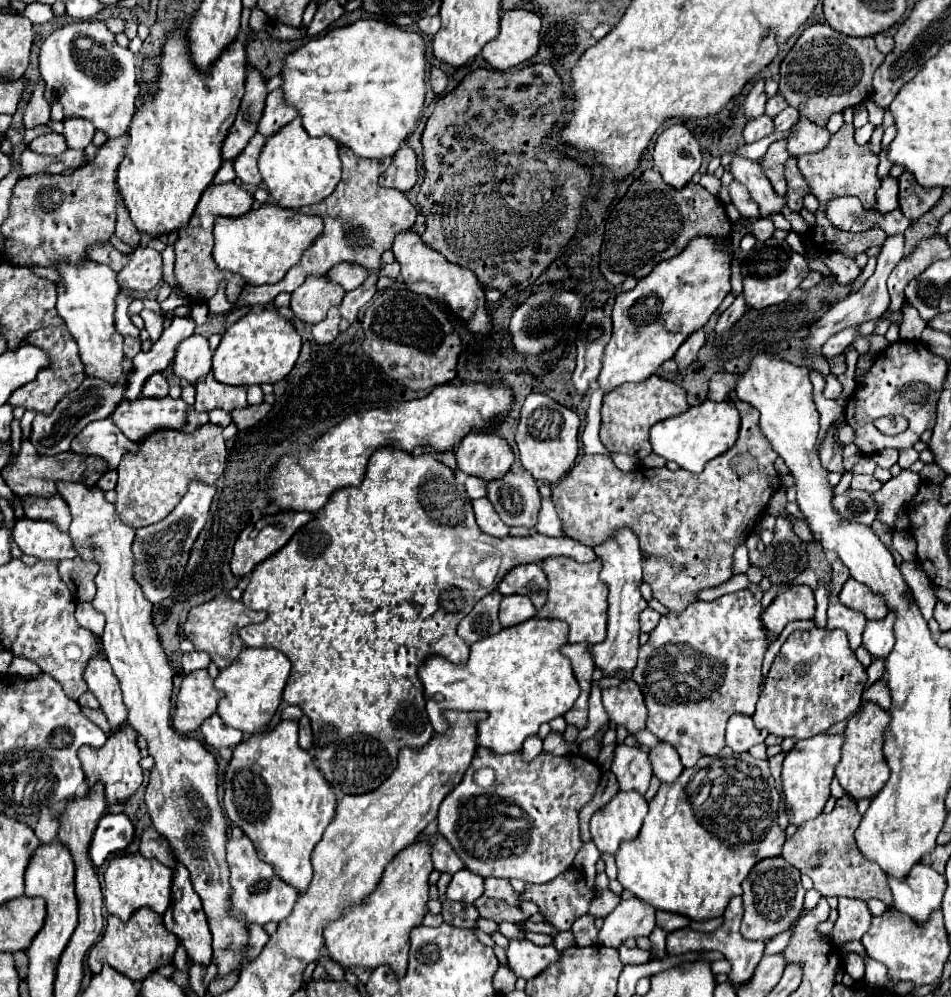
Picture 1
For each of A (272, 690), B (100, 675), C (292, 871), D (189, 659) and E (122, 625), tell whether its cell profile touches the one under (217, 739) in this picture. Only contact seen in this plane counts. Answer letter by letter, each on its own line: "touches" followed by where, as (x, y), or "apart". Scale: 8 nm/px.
A: touches (230, 725)
B: apart
C: touches (239, 742)
D: apart
E: touches (209, 747)

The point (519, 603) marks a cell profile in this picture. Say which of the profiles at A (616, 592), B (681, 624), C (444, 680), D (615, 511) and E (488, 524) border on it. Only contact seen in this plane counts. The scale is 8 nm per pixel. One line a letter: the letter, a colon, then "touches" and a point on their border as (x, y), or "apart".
A: apart
B: apart
C: touches (519, 623)
D: apart
E: apart

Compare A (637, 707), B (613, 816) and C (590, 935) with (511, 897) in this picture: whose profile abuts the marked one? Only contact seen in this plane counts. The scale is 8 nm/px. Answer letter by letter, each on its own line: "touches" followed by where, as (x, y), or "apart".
A: apart
B: apart
C: apart

